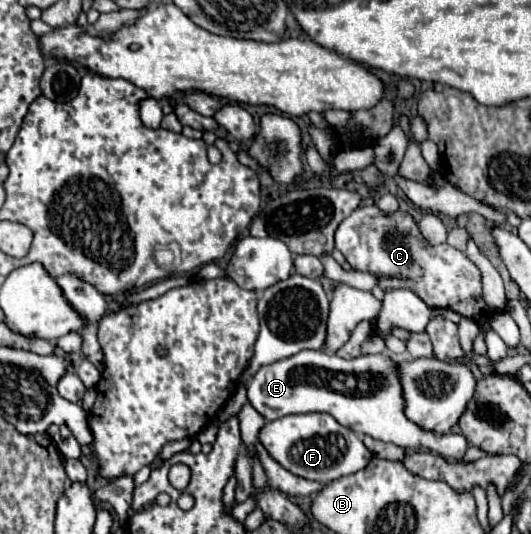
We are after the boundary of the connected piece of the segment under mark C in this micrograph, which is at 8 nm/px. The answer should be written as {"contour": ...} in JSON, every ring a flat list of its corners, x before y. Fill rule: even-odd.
{"contour":[[362,206,344,218,336,230,336,248,344,254,352,270,368,272,378,280,378,288,412,290,432,310,450,308,478,324,492,320,496,310,482,298,482,272,466,252,448,242,428,246,416,220,408,212,386,214,378,206]]}

